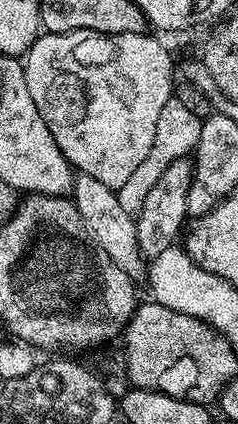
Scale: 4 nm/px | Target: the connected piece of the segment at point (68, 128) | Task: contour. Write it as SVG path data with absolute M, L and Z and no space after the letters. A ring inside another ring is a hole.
M87 29L71 33L43 32L24 55L28 91L36 102L36 111L40 111L48 131L52 131L52 139L56 139L56 147L60 147L78 173L92 175L92 179L100 179L100 183L115 191L128 183L132 171L136 171L144 155L148 155L156 135L156 119L160 119L164 103L172 100L176 65L170 62L169 51L150 36L93 33Z

